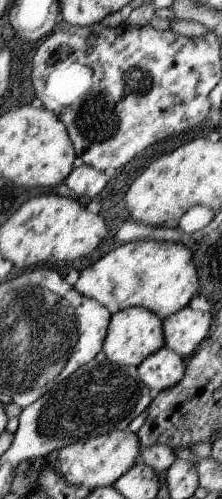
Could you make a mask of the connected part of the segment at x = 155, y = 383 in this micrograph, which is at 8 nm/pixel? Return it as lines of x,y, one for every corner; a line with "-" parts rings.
163,347
141,362
138,373
151,392
161,392
177,386
185,376
185,358
169,347

